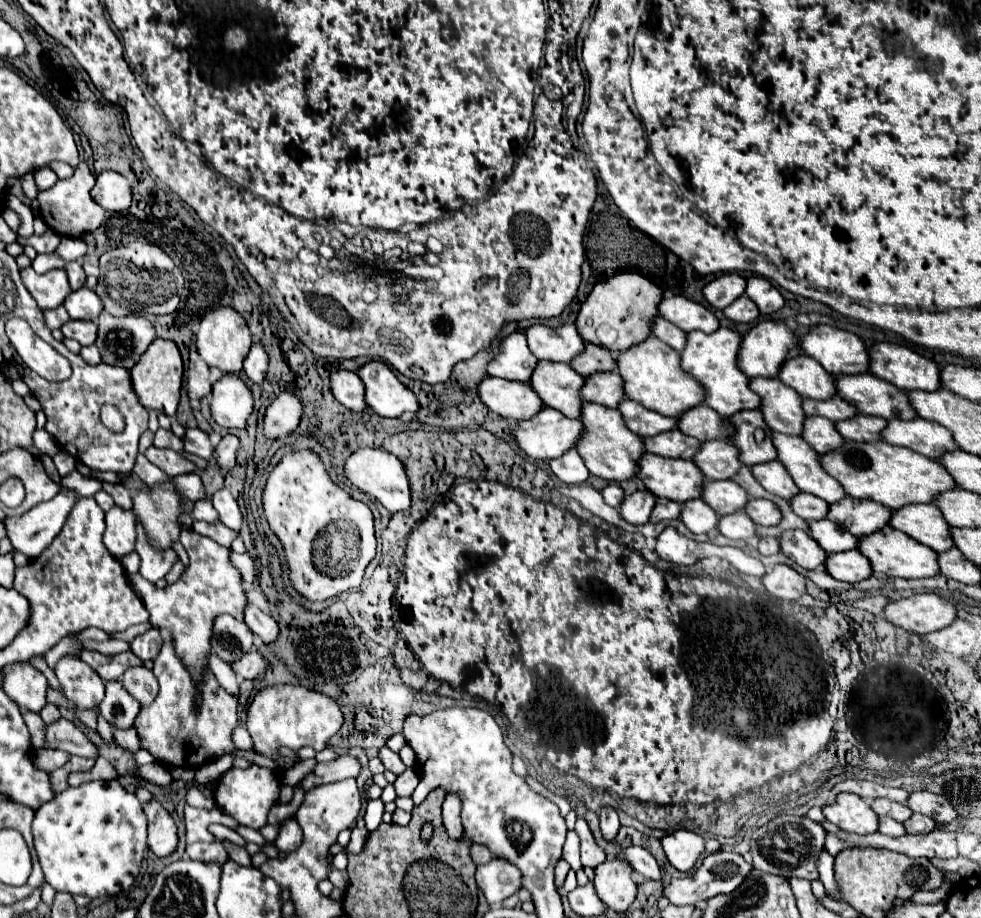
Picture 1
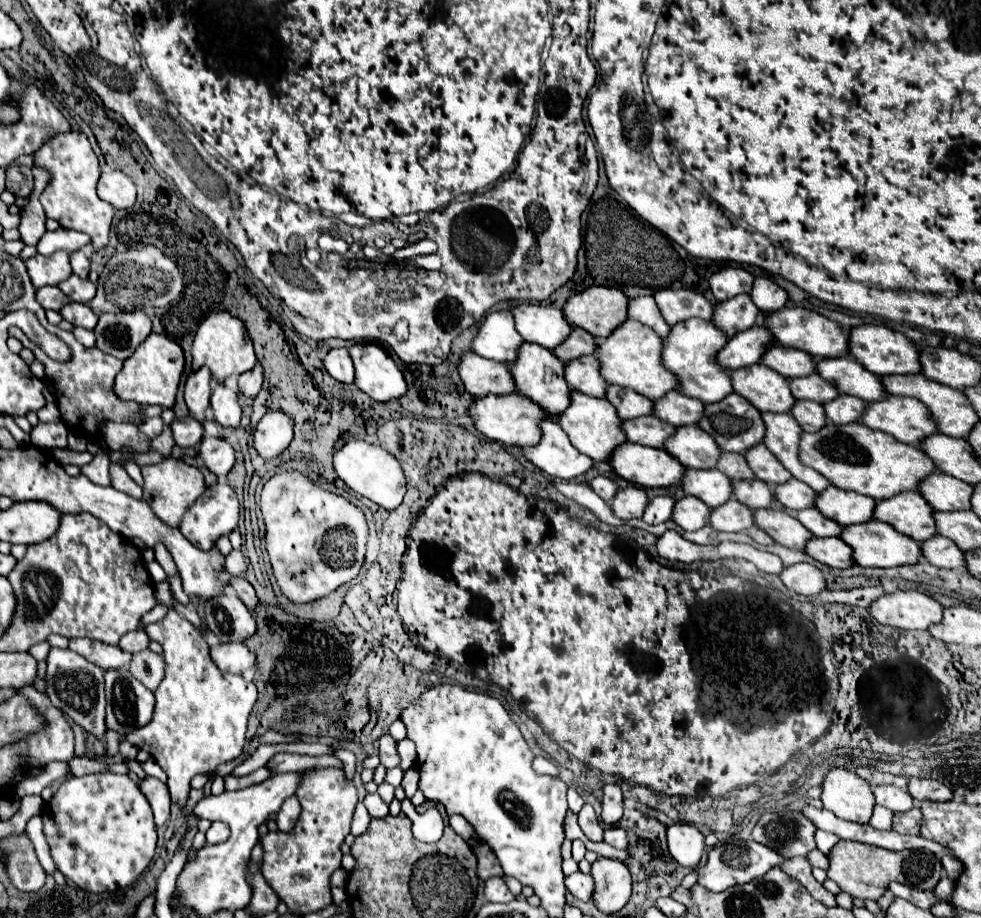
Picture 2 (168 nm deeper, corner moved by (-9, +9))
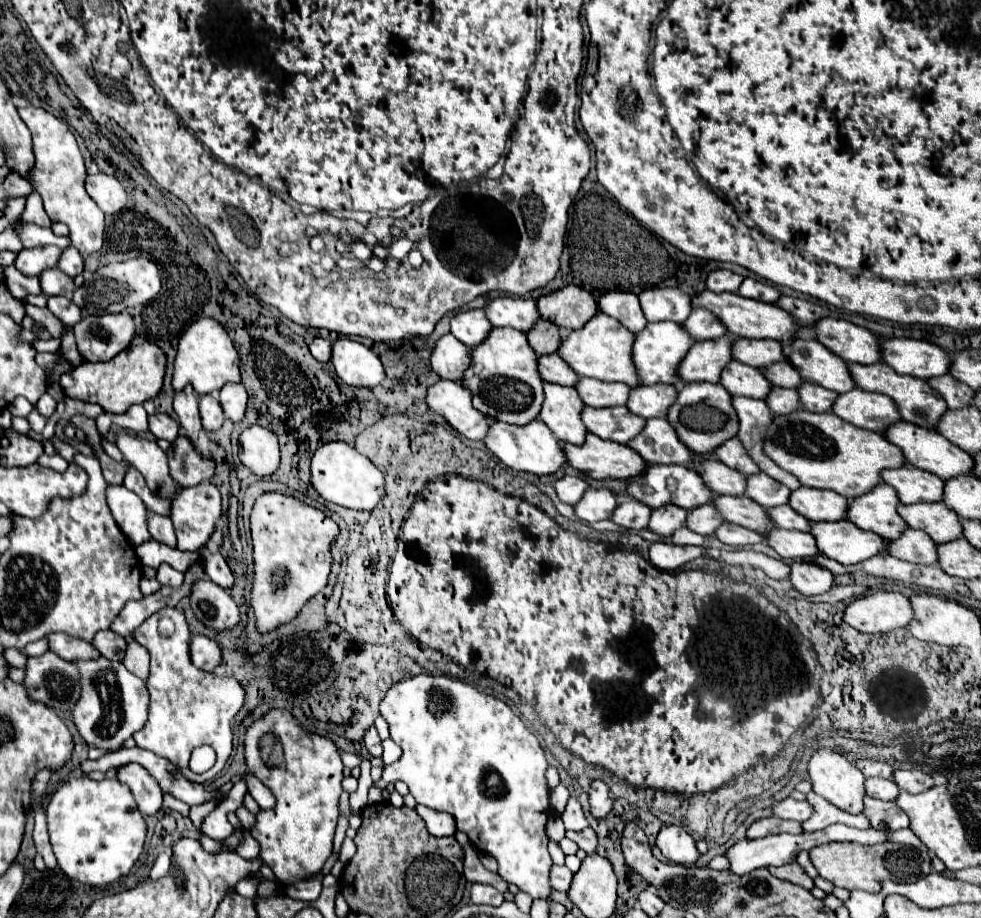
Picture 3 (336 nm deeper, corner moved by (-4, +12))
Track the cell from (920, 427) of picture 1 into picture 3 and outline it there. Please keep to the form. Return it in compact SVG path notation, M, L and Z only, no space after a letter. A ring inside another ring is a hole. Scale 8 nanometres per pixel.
M853 388L841 394L839 400L835 400L833 414L837 414L853 426L867 428L879 434L883 434L891 424L903 422L891 398L861 388Z

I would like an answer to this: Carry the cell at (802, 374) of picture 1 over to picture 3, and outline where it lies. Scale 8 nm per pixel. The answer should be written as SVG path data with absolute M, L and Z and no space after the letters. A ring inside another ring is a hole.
M735 340L733 344L733 358L755 366L755 368L767 368L775 362L783 362L785 354L777 340Z

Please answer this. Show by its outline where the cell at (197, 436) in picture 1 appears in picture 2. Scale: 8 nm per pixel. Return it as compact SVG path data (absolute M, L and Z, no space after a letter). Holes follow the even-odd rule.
M194 417L174 419L170 423L170 429L178 447L196 447L204 435L204 427Z

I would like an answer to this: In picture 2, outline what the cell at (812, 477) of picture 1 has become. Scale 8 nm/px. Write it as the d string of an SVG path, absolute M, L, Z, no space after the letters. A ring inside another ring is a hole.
M762 413L766 433L762 443L776 455L776 459L792 473L794 479L804 481L814 491L826 489L830 483L820 473L810 467L804 467L798 459L798 441L800 441L800 427L792 419L790 413Z

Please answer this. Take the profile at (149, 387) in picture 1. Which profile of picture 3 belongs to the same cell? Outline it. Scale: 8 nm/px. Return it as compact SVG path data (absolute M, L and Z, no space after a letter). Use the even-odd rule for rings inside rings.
M139 336L131 342L131 348L127 348L127 352L119 352L119 356L107 362L83 362L75 370L63 374L59 384L65 396L69 398L95 402L103 406L105 412L121 414L133 404L143 404L145 400L151 400L161 392L165 368L167 368L165 352L157 344Z

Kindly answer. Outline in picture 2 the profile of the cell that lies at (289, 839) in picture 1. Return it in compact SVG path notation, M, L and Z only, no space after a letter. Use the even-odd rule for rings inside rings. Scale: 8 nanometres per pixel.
M288 797L288 799L282 803L280 811L276 813L278 829L280 829L280 831L290 831L290 829L294 827L294 823L296 823L296 817L298 817L298 815L300 815L300 803L298 803L298 799L296 799L296 797Z

